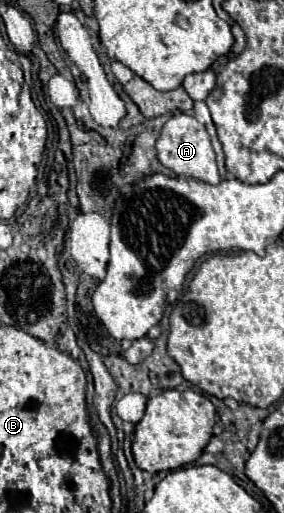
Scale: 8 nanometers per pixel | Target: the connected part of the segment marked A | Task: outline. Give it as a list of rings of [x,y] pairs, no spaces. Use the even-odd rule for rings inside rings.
[[[175,112],[165,122],[165,126],[163,126],[161,134],[159,134],[159,140],[157,140],[157,158],[165,168],[173,170],[177,176],[199,178],[199,180],[203,180],[207,184],[219,184],[221,182],[209,134],[207,134],[205,126],[201,122],[197,122],[189,114]]]

